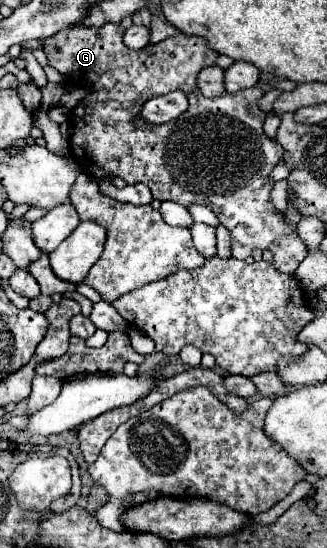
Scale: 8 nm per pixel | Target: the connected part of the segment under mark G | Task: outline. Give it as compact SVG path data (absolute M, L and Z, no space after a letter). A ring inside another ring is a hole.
M108 22L98 28L78 24L72 28L64 28L64 32L58 32L56 36L52 36L52 40L44 40L44 52L50 66L62 72L70 86L86 86L94 90L84 100L80 100L80 104L68 114L68 124L74 128L74 134L70 138L70 150L78 160L80 168L96 178L120 176L128 184L144 182L152 190L152 196L160 202L170 200L182 206L204 204L218 216L220 224L230 230L234 258L246 260L256 250L270 250L274 254L272 264L276 264L276 268L280 268L282 272L294 272L298 264L306 258L306 244L298 236L296 228L292 228L290 220L270 202L270 194L274 188L270 172L282 160L284 148L262 132L266 112L258 106L258 102L264 96L264 90L254 86L236 94L226 92L218 98L206 98L196 86L196 76L202 68L214 65L219 54L212 52L212 48L202 36L188 36L184 32L176 32L168 40L156 44L156 48L144 48L136 52L126 48L126 44L122 42L122 34L122 24ZM172 90L182 90L188 96L188 110L178 120L162 124L154 132L138 130L132 124L132 118L138 114L144 100L154 94L166 94Z

